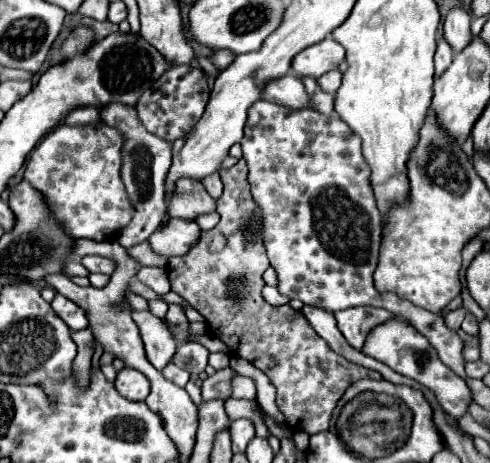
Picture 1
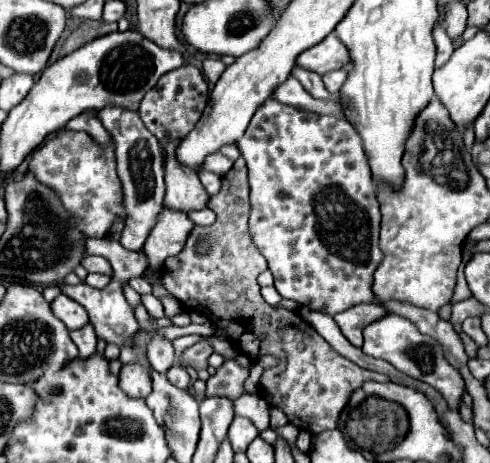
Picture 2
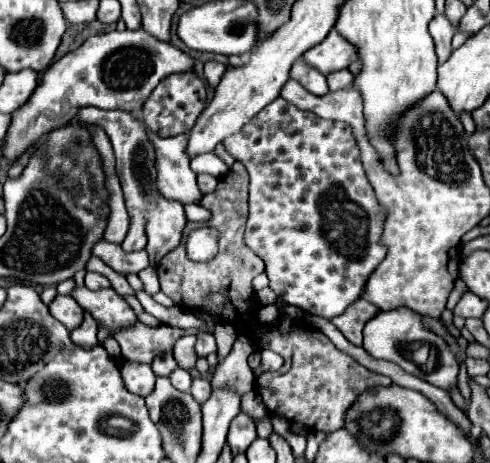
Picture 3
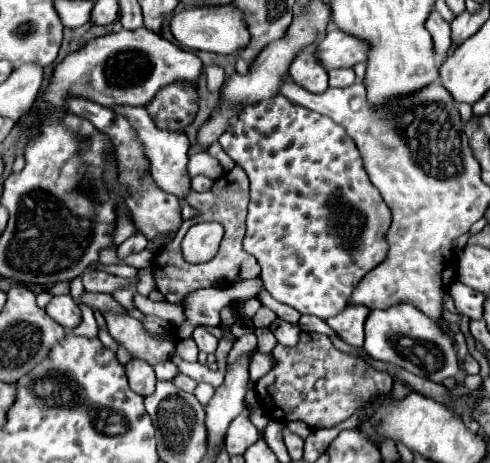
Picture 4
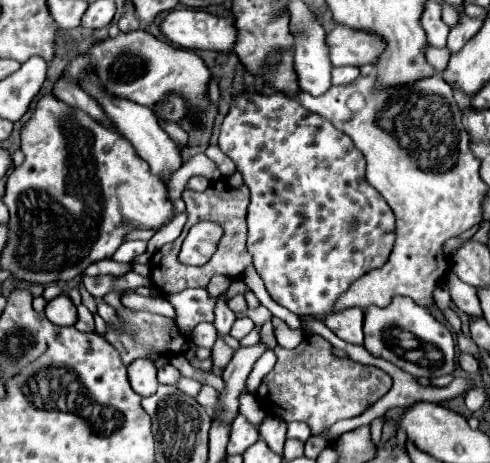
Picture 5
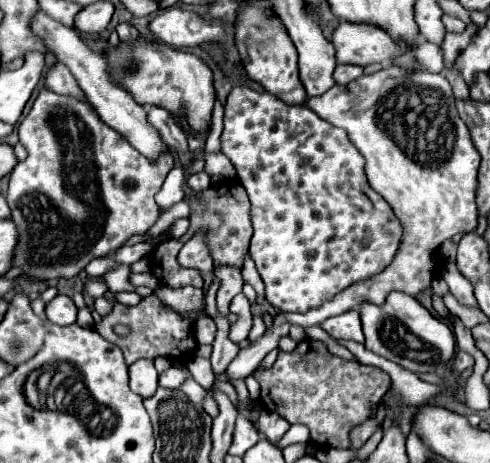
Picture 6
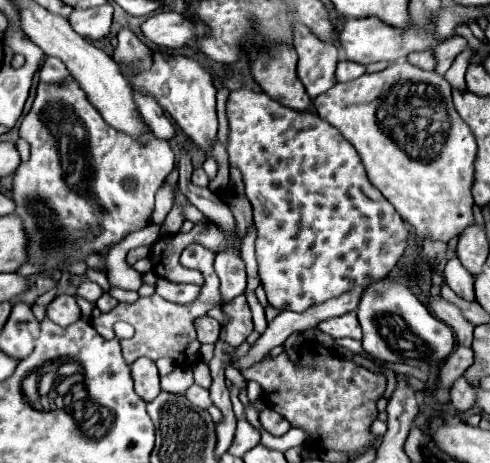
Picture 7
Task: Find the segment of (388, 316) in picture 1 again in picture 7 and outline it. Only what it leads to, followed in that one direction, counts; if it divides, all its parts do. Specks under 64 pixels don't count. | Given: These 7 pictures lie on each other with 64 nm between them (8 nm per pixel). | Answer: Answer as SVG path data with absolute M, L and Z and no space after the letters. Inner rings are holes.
M348 312L344 316L324 320L324 322L318 324L318 328L322 332L330 334L332 338L354 338L354 340L362 340L362 328L358 324L356 312Z

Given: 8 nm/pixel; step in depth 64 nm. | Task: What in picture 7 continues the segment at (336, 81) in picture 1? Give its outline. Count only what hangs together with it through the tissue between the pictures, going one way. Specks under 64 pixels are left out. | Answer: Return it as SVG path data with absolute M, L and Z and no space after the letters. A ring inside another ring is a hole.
M342 60L342 62L338 62L336 80L338 82L350 82L350 80L356 80L358 76L362 76L364 72L366 72L364 66L360 66L360 64L348 64L348 60Z

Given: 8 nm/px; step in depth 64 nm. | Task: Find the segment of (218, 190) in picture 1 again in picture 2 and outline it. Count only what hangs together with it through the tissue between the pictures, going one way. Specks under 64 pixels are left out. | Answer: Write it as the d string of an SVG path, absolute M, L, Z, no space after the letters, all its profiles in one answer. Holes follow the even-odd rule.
M200 172L200 182L204 184L204 188L210 192L210 196L218 194L220 188L222 188L222 182L220 182L220 176L214 174L214 172Z

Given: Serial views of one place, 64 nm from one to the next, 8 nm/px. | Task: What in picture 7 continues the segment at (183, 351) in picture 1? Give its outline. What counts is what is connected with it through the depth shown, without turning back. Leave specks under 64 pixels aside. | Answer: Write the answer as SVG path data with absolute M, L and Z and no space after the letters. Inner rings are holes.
M210 316L196 318L194 326L196 326L196 332L198 332L200 344L214 344L220 338L220 324Z

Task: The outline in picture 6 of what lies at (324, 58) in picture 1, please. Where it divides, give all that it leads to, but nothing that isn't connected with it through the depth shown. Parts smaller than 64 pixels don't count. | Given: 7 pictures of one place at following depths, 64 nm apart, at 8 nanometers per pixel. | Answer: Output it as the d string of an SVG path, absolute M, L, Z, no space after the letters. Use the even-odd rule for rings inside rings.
M342 22L334 30L330 42L336 48L338 64L392 64L404 52L404 44L392 42L392 38L384 30L370 24Z

